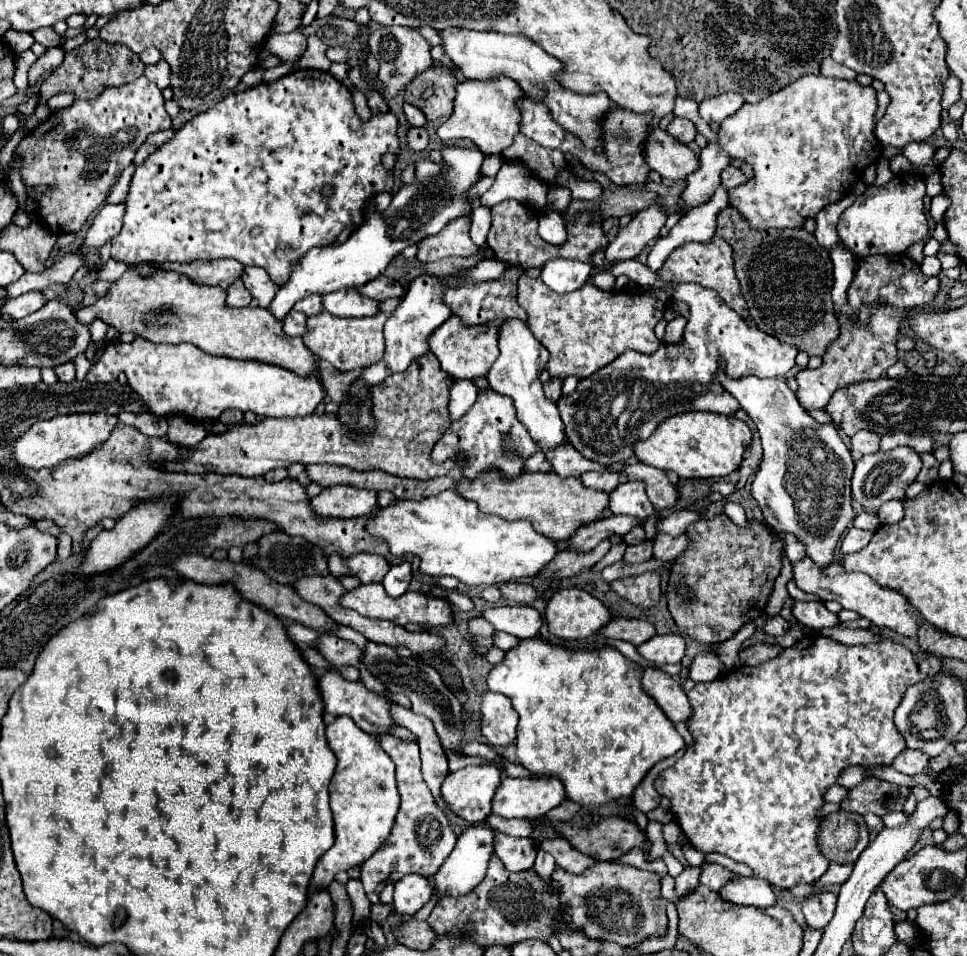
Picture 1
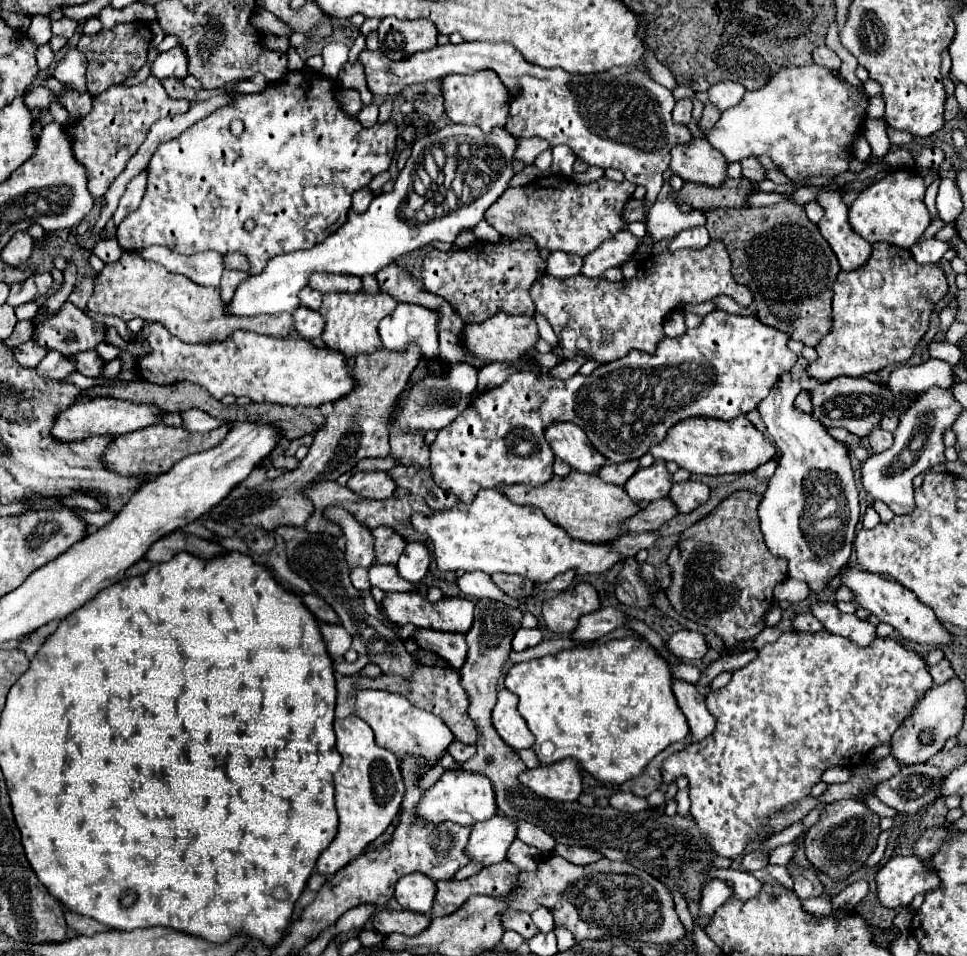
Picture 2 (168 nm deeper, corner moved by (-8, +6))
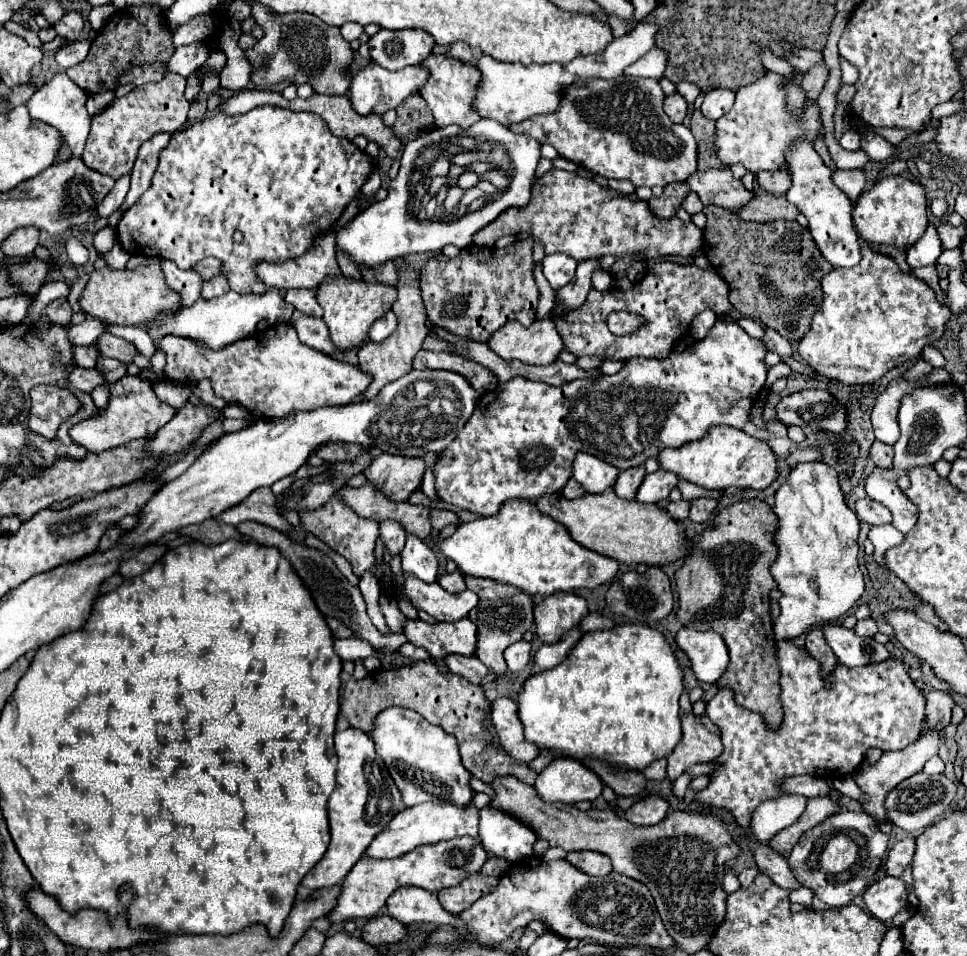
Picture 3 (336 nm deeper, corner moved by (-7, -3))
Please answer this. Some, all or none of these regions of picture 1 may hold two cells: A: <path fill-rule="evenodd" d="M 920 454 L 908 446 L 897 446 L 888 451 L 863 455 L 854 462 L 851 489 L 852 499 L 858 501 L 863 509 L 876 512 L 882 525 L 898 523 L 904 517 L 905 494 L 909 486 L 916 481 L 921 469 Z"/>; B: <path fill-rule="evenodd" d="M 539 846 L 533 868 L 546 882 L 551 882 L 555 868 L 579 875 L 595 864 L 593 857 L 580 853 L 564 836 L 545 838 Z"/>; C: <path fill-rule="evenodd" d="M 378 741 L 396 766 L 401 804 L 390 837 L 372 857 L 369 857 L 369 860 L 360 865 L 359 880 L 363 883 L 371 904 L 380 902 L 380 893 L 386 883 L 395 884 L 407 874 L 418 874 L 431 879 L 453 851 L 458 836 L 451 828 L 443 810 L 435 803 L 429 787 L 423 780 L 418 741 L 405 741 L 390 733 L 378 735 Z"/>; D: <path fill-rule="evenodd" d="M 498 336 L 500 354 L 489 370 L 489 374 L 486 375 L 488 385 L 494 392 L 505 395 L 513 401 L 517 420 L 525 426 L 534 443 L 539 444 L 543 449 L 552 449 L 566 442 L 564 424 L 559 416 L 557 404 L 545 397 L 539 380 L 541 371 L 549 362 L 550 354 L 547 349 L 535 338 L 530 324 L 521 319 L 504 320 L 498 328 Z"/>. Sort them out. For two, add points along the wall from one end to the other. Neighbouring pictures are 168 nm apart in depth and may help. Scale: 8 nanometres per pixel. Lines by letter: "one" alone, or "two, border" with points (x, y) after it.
A: two, border (903, 500), (887, 500), (876, 512)
B: two, border (539, 848), (543, 848), (554, 859), (556, 867)
C: one
D: one

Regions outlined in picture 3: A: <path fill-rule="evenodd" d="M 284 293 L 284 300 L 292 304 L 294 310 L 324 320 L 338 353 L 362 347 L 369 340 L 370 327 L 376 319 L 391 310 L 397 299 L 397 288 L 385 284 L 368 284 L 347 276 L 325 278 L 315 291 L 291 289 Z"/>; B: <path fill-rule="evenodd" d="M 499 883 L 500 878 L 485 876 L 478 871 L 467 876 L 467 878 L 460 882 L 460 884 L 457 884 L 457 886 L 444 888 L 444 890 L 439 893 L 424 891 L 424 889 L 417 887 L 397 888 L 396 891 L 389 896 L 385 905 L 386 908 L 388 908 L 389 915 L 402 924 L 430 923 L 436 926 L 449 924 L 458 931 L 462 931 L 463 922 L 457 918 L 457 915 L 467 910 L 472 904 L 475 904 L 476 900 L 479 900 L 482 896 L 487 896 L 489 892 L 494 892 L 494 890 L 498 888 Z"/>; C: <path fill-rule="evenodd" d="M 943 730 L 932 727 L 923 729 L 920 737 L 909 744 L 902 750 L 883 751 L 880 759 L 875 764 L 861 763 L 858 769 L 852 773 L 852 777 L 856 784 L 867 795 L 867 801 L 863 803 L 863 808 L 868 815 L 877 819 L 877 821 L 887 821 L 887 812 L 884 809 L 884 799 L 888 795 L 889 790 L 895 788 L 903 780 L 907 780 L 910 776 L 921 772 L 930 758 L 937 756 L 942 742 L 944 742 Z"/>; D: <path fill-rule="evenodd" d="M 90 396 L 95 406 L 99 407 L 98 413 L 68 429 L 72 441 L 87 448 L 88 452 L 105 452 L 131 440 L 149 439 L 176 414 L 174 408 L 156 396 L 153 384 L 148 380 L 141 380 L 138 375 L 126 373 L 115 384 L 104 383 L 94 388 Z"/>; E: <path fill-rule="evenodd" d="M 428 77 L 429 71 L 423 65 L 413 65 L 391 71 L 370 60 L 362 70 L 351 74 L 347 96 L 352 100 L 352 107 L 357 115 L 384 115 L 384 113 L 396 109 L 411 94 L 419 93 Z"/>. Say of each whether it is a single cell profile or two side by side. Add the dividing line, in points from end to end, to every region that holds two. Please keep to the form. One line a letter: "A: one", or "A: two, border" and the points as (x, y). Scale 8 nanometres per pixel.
A: two, border (315, 291), (314, 295), (317, 303), (322, 308), (321, 317)
B: two, border (437, 893), (440, 905), (456, 916)
C: one
D: two, border (111, 385), (105, 406), (99, 407)
E: one

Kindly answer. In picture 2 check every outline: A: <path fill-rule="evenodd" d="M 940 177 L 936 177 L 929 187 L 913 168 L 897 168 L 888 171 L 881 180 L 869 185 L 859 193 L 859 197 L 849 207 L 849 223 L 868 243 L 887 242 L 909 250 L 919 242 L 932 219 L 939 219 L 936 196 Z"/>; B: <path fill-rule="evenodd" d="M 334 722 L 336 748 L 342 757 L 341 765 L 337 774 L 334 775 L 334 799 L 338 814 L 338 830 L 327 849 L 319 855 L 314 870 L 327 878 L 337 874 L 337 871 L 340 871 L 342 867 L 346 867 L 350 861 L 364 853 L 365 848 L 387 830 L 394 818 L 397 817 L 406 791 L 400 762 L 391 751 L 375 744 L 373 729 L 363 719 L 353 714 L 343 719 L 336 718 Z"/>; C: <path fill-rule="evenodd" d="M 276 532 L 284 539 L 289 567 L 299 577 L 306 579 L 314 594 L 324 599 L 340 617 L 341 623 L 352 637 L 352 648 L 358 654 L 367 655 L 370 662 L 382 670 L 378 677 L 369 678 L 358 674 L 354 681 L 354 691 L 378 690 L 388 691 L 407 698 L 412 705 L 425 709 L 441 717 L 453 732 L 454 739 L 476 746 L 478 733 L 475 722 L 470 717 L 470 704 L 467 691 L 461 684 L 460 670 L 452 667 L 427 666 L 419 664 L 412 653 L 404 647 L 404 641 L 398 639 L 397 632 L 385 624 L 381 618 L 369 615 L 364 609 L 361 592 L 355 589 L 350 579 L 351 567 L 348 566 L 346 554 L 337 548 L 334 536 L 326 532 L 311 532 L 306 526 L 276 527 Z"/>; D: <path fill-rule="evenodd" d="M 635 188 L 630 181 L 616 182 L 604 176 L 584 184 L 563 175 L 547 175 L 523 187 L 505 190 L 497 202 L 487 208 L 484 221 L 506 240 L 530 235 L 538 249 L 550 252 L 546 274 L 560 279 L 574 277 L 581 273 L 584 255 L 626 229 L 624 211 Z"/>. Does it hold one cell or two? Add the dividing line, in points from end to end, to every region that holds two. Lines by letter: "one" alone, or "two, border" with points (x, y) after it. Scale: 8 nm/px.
A: two, border (926, 187), (924, 189), (923, 202), (928, 209), (928, 214), (932, 218)
B: one
C: two, border (420, 665), (407, 677), (392, 672), (382, 673)
D: two, border (550, 252), (552, 250), (564, 250), (577, 254), (581, 258)

